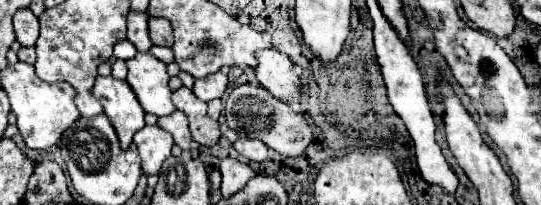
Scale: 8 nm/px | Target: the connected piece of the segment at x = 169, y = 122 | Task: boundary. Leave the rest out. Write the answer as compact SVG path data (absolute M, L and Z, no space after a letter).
M176 110L176 112L170 114L170 116L160 116L160 118L158 118L158 126L164 128L166 132L170 132L170 134L174 136L174 142L176 142L184 152L190 150L190 146L192 146L192 136L190 136L188 120L186 120L184 112Z

